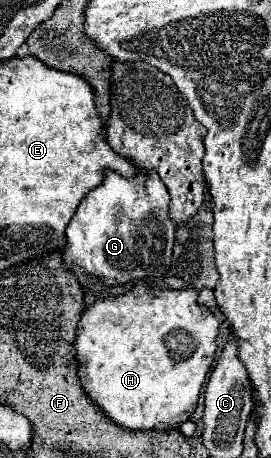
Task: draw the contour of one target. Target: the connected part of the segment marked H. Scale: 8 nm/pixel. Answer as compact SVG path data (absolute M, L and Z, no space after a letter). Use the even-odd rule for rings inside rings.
M137 284L133 290L117 296L117 298L105 298L105 300L97 300L93 306L89 306L77 326L77 340L75 340L75 352L77 352L77 362L79 362L79 380L85 388L85 392L89 394L89 398L93 398L99 408L105 412L105 416L109 416L113 422L117 422L119 426L125 426L129 430L147 430L147 428L155 428L155 430L167 430L167 428L179 428L183 422L187 422L197 406L197 398L201 392L201 386L207 378L207 372L213 364L213 356L217 352L217 332L219 332L219 320L215 318L215 314L207 308L201 306L197 302L197 290L193 288L185 288L185 290L153 290L147 284Z

